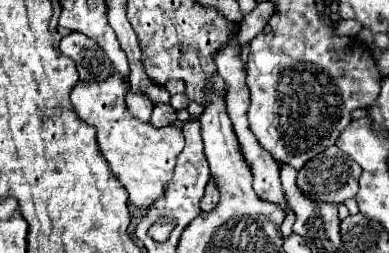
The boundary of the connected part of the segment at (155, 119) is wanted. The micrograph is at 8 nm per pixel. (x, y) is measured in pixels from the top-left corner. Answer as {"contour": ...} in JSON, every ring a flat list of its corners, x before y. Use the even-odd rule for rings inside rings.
{"contour":[[167,104,153,106,153,116,151,116,153,126,167,126,167,124,173,124,175,120,177,120,177,114,171,106,167,106]]}

